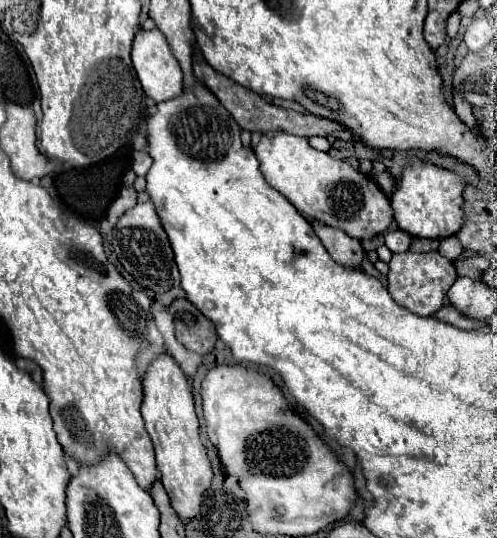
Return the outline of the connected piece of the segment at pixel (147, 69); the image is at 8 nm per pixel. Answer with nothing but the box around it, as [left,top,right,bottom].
[132,28,184,102]

